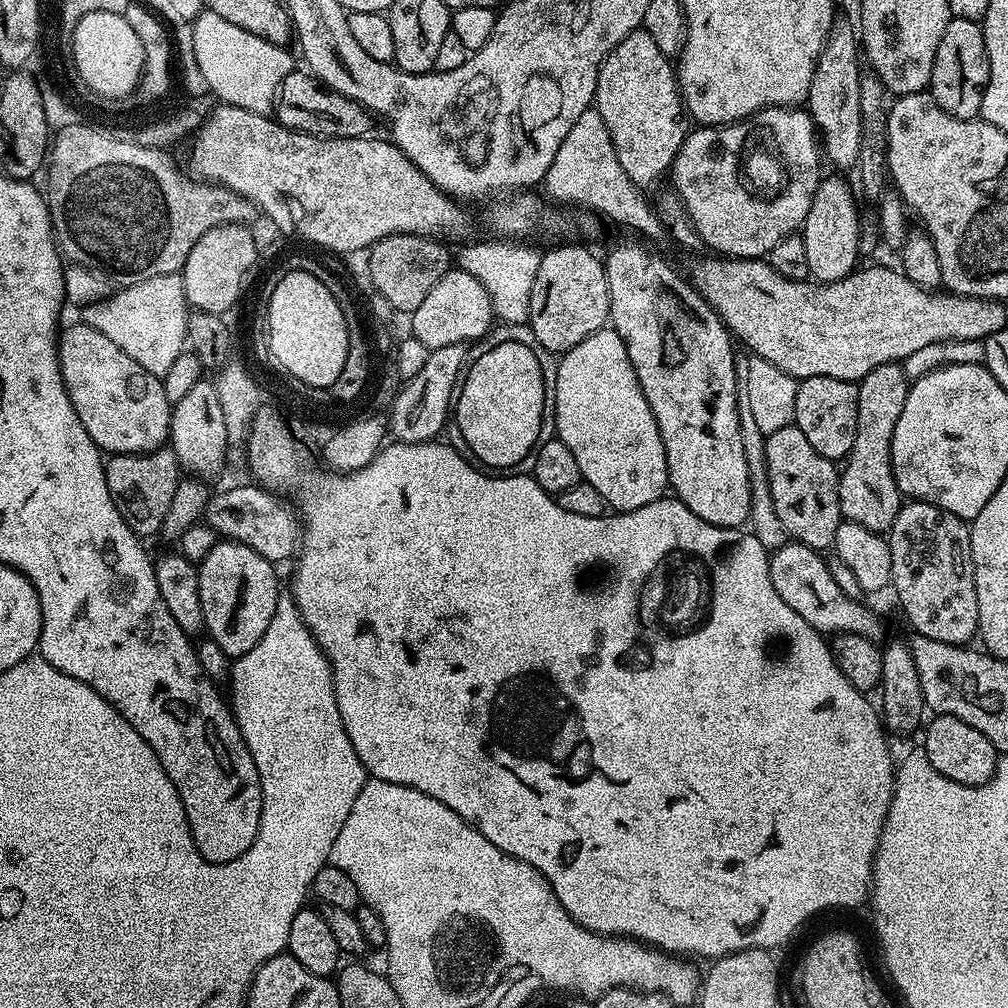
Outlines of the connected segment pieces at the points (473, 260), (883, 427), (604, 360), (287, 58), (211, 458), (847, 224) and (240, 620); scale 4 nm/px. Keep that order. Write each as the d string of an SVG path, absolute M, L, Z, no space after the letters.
M493 240L468 244L460 253L455 253L455 267L466 274L478 278L490 294L492 310L497 321L505 320L508 324L527 325L530 314L530 290L534 290L534 277L538 274L541 249L531 248L528 242L516 240Z
M896 362L878 366L858 381L858 426L854 446L840 472L838 498L841 517L849 524L866 526L871 532L887 533L902 507L892 473L892 431L898 414L902 414L902 406L906 406L909 387L908 375Z
M611 326L598 329L594 334L590 334L590 338L578 342L578 346L574 346L571 350L563 353L559 357L556 424L554 432L558 439L566 442L566 446L570 446L570 451L574 453L574 459L578 461L578 470L580 471L583 483L594 486L594 490L598 490L598 494L602 494L602 498L608 503L609 509L615 510L616 512L633 512L642 506L650 506L650 502L661 499L669 491L670 485L668 483L666 450L662 442L662 434L658 430L656 415L652 413L650 406L646 402L646 394L642 394L642 386L634 374L634 366L630 362L630 354L626 350L622 338Z
M204 10L191 23L194 34L194 58L206 77L208 91L216 96L217 101L233 104L242 110L271 113L274 108L276 92L282 78L294 70L292 56L287 47L258 38L226 18Z
M201 378L182 399L172 405L170 447L178 458L181 469L196 478L209 478L224 468L230 445L226 418L222 418L222 402L218 402L215 383Z
M821 179L802 225L806 246L808 275L821 284L833 284L857 271L856 255L860 252L860 212L856 209L857 197L843 179Z
M234 540L217 542L206 554L206 558L199 561L198 594L202 598L204 626L210 639L218 642L218 646L222 646L222 650L229 658L254 650L262 634L266 634L266 626L270 626L270 618L274 618L274 610L278 598L282 595L282 588L276 581L276 572L272 568L275 568L273 561L262 558L262 554L250 550L250 546L237 544Z

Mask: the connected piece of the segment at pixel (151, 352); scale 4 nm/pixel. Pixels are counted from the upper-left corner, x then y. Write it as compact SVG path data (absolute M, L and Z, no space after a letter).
M179 273L159 275L155 278L144 279L140 283L127 285L115 294L105 297L98 303L85 305L80 316L83 323L92 329L97 329L110 338L123 353L126 353L148 373L163 377L174 364L174 360L183 353L187 343L188 303L185 298L184 280Z

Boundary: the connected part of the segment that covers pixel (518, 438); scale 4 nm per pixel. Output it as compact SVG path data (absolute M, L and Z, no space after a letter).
M513 348L488 352L488 356L484 356L484 360L480 360L480 364L476 364L476 368L472 368L472 376L465 372L464 374L468 378L468 388L464 388L464 400L460 400L458 403L460 417L454 420L454 427L469 446L471 455L485 469L515 469L512 468L515 464L522 463L524 459L527 461L533 455L534 449L541 439L540 432L544 428L544 388L538 356L528 356L526 350L514 350Z

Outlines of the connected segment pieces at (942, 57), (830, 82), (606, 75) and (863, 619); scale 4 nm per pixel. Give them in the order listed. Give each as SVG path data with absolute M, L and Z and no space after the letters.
M953 18L938 42L938 54L934 54L934 72L930 91L932 97L954 118L970 120L980 115L982 98L988 85L990 62L986 54L983 27L977 21L966 18Z
M837 19L828 31L822 54L816 63L814 78L806 101L806 111L822 137L822 152L836 168L852 169L860 153L860 139L864 133L862 118L862 45L857 29L848 20Z
M637 30L630 33L626 38L622 38L622 42L618 42L618 46L614 46L611 54L604 59L596 83L594 109L602 116L609 130L618 162L638 189L646 190L645 188L658 183L663 176L665 179L671 173L672 163L676 161L676 155L684 144L690 124L686 119L684 97L680 95L677 69L670 57L658 50L654 38L650 38L648 32Z
M785 542L781 548L771 553L770 582L774 582L774 590L778 590L778 598L794 610L794 614L802 614L810 626L814 626L822 634L839 634L849 632L859 636L879 637L880 620L860 600L850 597L834 582L834 574L830 574L828 560L817 549L807 548L804 544Z

